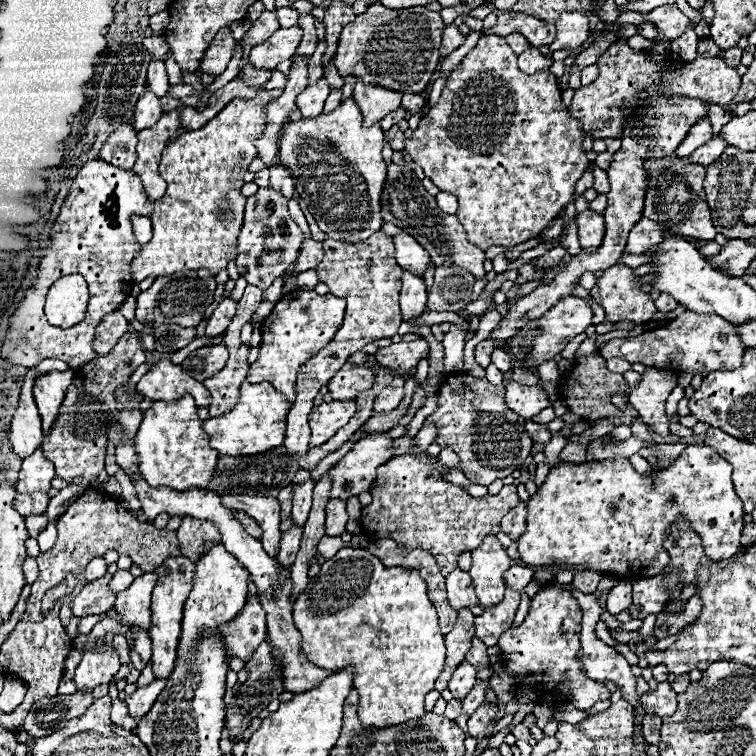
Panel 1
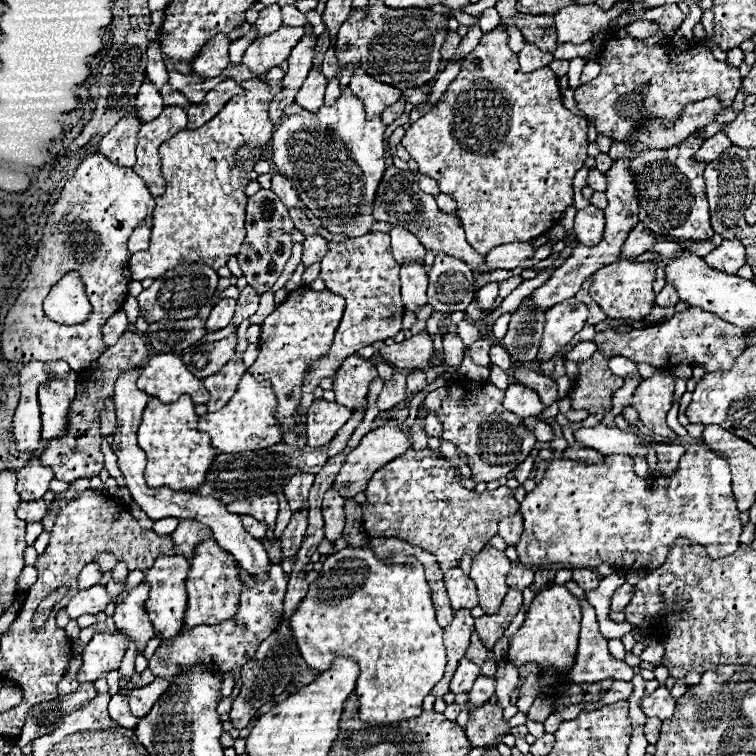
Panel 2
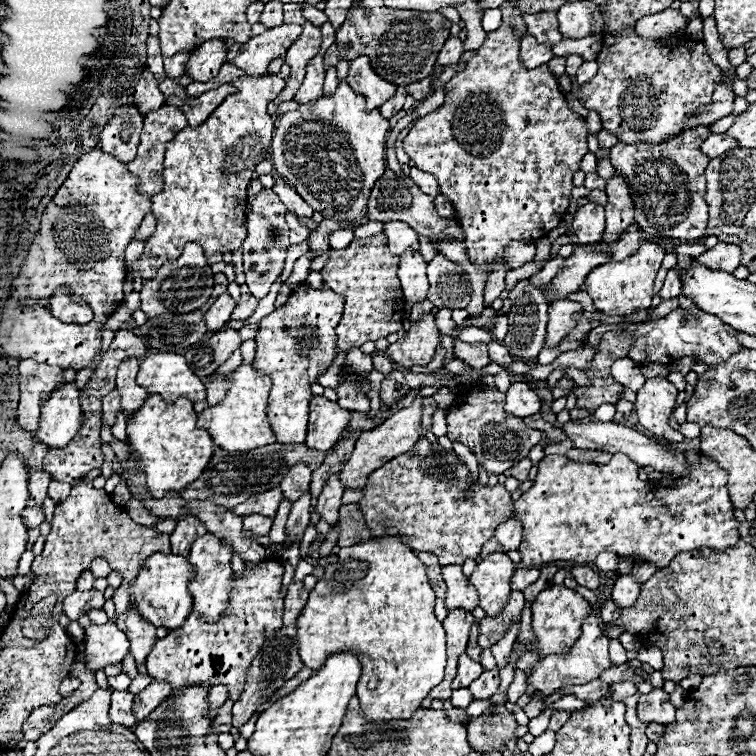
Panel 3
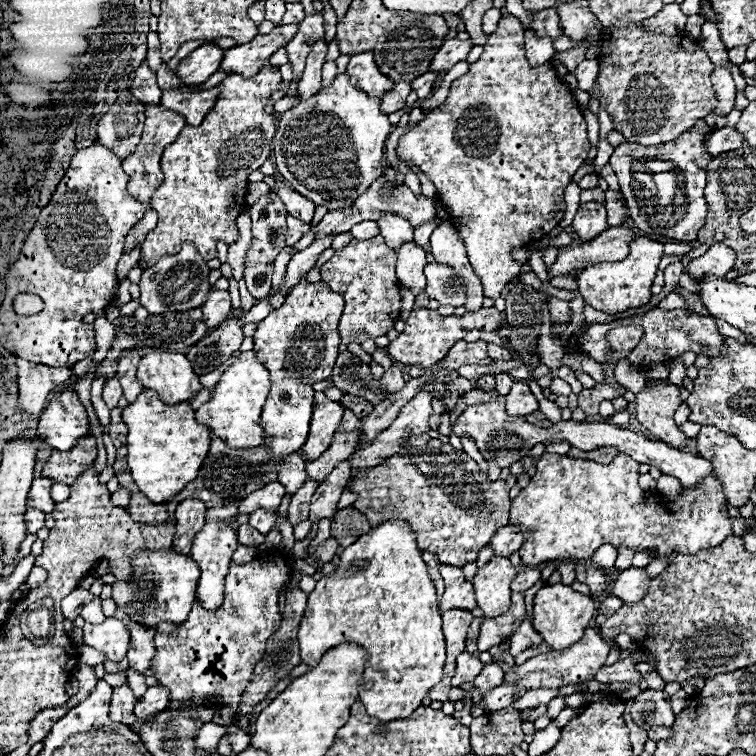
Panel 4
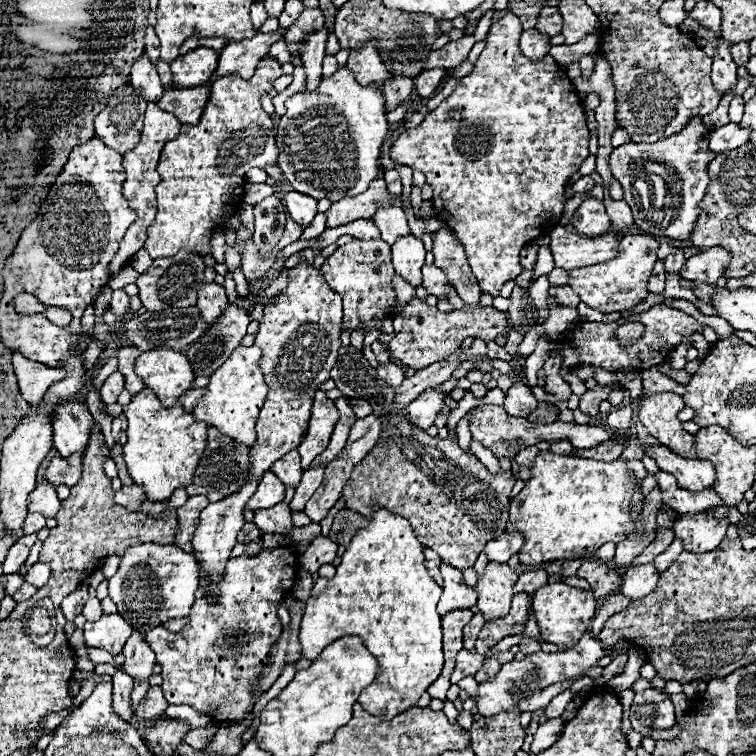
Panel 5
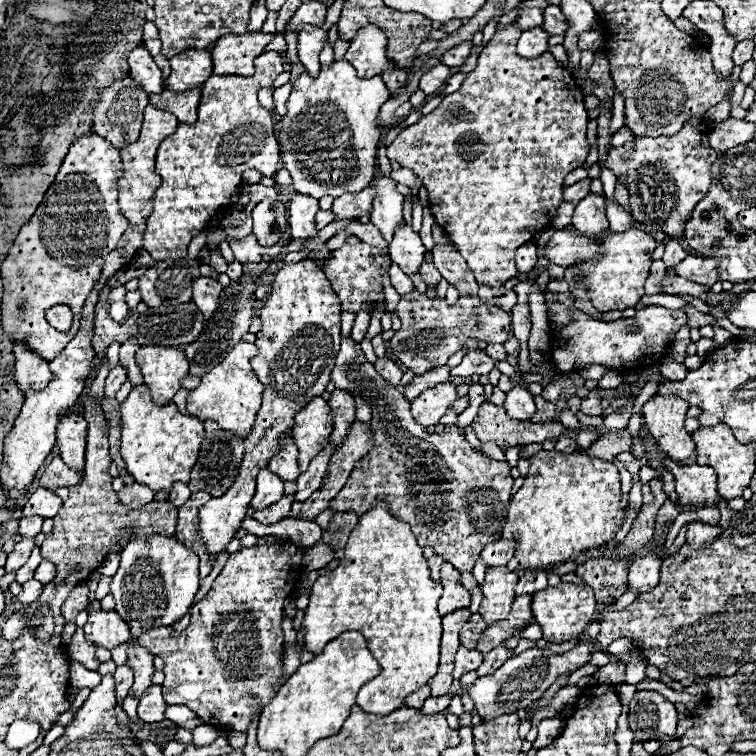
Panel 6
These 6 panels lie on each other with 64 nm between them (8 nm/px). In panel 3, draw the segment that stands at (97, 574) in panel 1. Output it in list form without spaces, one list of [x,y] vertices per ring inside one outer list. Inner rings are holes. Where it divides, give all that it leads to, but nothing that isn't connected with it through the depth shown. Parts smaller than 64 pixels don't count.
[[[87,568],[78,578],[76,589],[82,591],[90,590],[93,588],[95,580],[96,577],[92,574],[91,569]]]

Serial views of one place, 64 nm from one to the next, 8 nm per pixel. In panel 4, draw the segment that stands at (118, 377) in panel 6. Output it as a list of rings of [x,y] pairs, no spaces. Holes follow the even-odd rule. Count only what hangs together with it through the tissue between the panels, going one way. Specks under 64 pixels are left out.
[[[114,374],[114,376],[106,382],[106,386],[104,386],[104,402],[106,402],[106,406],[108,406],[108,408],[114,408],[114,406],[118,404],[120,396],[122,396],[120,378],[118,378],[118,374]]]

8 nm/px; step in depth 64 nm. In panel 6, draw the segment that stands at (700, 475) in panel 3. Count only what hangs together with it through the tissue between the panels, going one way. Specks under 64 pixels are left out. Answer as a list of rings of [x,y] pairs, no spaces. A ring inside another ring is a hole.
[[[540,450],[530,456],[530,470],[528,476],[524,478],[524,486],[510,500],[508,520],[504,524],[502,538],[518,542],[514,558],[518,558],[520,566],[526,570],[566,562],[570,556],[584,552],[592,546],[598,546],[602,542],[610,542],[614,538],[624,520],[624,510],[618,508],[620,498],[622,498],[620,476],[612,462],[588,456],[586,452],[580,450],[572,454]],[[692,522],[686,526],[688,534],[686,534],[686,542],[690,546],[696,548],[704,548],[708,544],[712,544],[714,538],[722,536],[722,528],[720,526],[710,526],[710,524],[702,524],[702,522]]]

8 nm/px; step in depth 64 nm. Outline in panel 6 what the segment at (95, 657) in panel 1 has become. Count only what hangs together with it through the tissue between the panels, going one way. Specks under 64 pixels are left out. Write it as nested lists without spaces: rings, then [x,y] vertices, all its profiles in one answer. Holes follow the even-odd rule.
[[[92,610],[88,614],[84,632],[88,638],[92,638],[92,642],[108,650],[130,640],[128,624],[114,610]]]

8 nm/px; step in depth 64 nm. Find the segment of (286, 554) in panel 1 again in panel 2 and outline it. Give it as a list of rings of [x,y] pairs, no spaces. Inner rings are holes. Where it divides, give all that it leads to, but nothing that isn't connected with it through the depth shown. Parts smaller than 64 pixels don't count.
[[[298,510],[292,514],[288,526],[284,528],[284,534],[280,538],[282,542],[282,556],[288,558],[288,556],[294,556],[302,544],[302,538],[306,534],[306,528],[308,528],[308,510]]]

